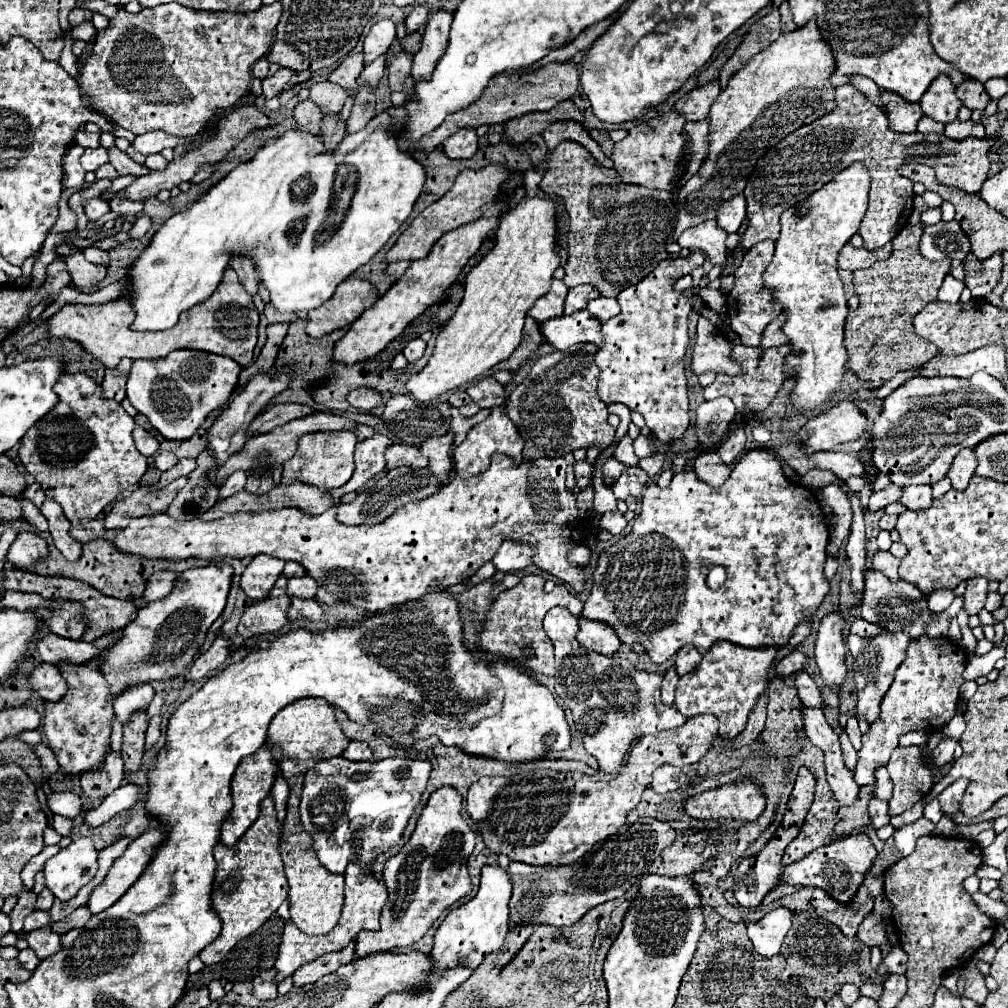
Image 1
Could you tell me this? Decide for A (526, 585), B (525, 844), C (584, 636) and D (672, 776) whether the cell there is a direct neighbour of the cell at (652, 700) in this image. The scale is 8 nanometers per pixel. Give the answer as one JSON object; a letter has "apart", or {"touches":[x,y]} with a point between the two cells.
{"A":{"touches":[544,617]},"B":{"touches":[665,729]},"C":{"touches":[585,646]},"D":"apart"}

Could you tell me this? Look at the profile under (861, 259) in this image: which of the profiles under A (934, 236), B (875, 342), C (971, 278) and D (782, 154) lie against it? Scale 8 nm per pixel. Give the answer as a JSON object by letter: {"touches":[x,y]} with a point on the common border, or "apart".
{"A":"apart","B":{"touches":[879,260]},"C":"apart","D":{"touches":[875,248]}}

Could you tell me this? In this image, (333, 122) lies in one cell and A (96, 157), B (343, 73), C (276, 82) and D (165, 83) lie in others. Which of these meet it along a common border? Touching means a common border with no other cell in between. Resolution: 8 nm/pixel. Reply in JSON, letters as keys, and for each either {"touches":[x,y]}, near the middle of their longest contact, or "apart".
{"A":"apart","B":"apart","C":"apart","D":"apart"}

